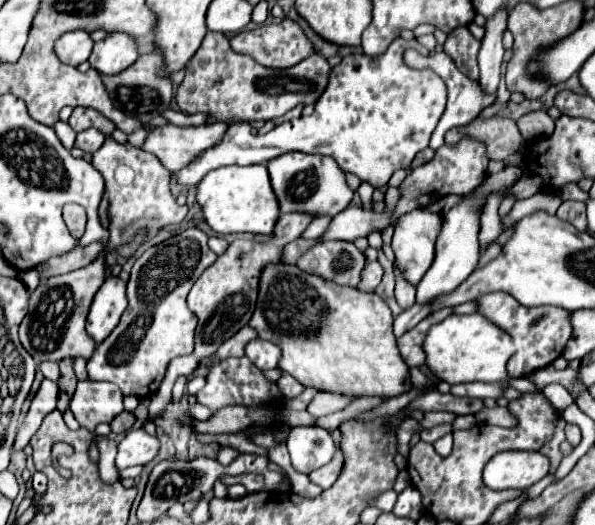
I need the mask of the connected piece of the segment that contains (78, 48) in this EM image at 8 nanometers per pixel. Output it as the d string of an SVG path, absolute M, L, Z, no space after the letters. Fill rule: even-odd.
M85 30L65 32L55 40L55 54L63 64L77 66L89 58L93 44L95 42L89 38Z

